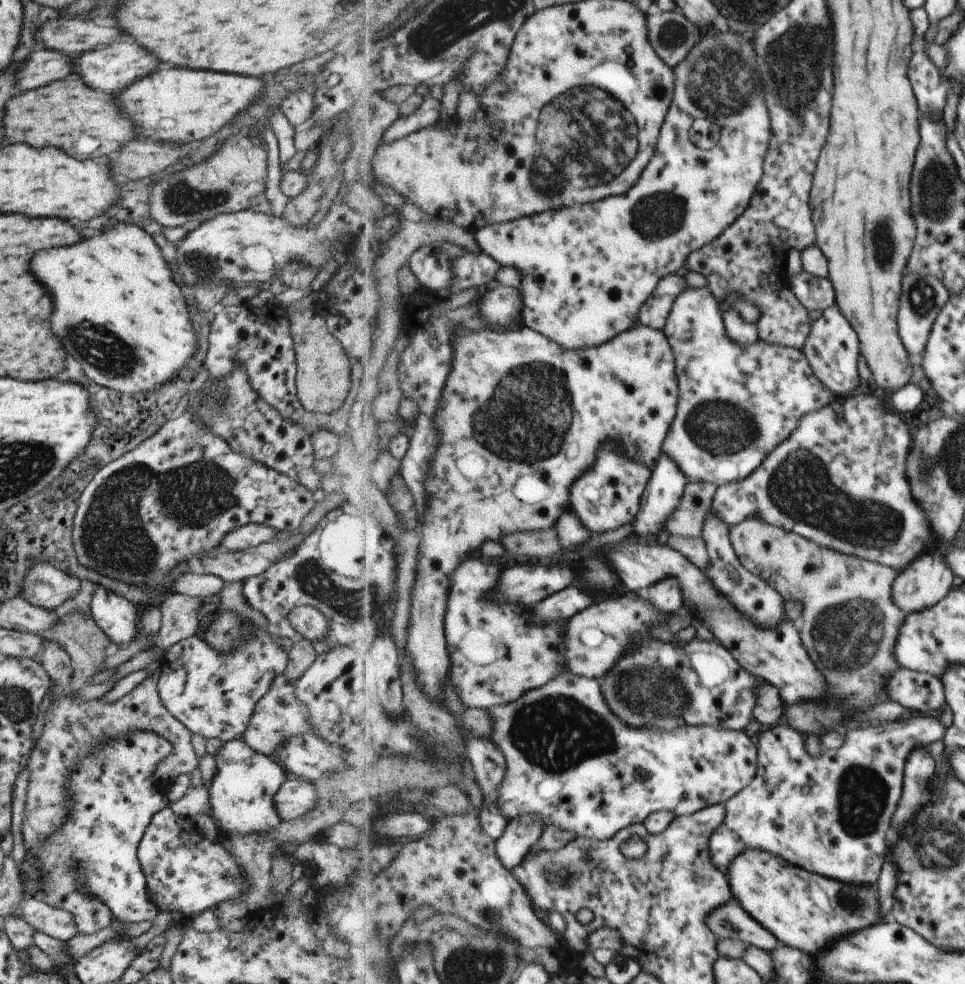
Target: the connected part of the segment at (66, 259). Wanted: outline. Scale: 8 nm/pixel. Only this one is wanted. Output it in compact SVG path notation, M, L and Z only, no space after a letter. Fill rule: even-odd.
M117 222L87 240L49 248L33 256L29 272L47 288L49 298L53 294L53 312L49 318L51 332L55 332L57 340L63 334L65 352L80 364L83 376L94 383L126 395L152 391L176 377L192 358L198 336L193 334L187 320L183 295L171 280L171 272L161 260L159 248L141 228Z

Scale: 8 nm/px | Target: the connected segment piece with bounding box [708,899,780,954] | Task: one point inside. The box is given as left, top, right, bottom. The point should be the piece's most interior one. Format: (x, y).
(731, 921)

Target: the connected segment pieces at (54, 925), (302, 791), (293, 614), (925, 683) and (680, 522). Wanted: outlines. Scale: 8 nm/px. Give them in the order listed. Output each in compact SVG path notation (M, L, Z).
M24 894L19 899L18 910L20 916L33 930L56 938L61 942L77 933L69 912L47 904L41 898Z
M288 776L274 794L275 812L281 821L293 820L315 810L315 789L310 781Z
M309 605L293 607L288 614L288 624L296 630L300 638L310 642L323 639L328 633L327 619L317 608Z
M901 667L886 679L885 688L889 700L900 702L911 712L933 712L939 708L942 710L945 703L947 704L946 688L943 681L940 677L929 673L920 673Z
M710 482L688 483L680 507L673 513L672 519L669 519L666 524L667 534L701 539L704 531L704 520L712 508L712 502L717 491L718 486Z

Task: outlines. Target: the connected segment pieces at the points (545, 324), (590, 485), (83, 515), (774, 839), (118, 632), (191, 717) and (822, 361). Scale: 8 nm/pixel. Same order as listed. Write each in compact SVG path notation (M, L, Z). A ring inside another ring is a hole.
M716 29L703 31L700 43L693 48L689 56L680 65L675 67L677 91L674 92L672 107L666 116L663 130L660 130L661 136L655 154L648 167L642 172L637 184L625 196L610 196L607 199L593 204L586 204L585 206L563 207L563 210L555 210L555 212L545 211L540 215L523 217L508 223L487 225L476 232L479 251L492 256L501 266L515 267L521 271L525 326L543 333L566 349L582 349L608 343L622 332L640 325L641 307L651 298L661 279L664 279L667 275L685 271L692 252L701 250L705 245L712 243L744 214L745 209L752 202L753 195L756 194L759 183L764 178L764 162L772 138L771 114L768 112L763 96L764 88L759 75L757 59L753 44L751 42L741 42L737 34L719 32ZM701 120L715 121L720 127L720 139L714 147L711 147L711 150L709 148L701 150L702 144L697 144L697 136L701 135L697 130L697 124L701 124Z
M610 439L598 452L594 467L573 485L572 508L590 532L605 534L619 526L631 525L640 512L644 492L651 479L652 470L647 465L621 452L617 440Z
M203 386L197 390L197 395L192 399L190 406L187 406L181 416L176 419L169 419L163 426L152 434L149 438L146 438L141 444L135 447L135 450L131 450L129 454L125 456L121 455L121 458L116 458L113 462L109 462L107 466L100 468L92 478L91 482L87 483L87 486L80 492L78 499L76 500L76 512L74 514L73 526L72 526L72 545L75 551L79 564L86 566L87 568L97 571L99 574L108 576L109 578L131 583L137 586L142 584L151 588L155 584L159 584L163 580L163 576L169 573L169 570L178 564L182 558L190 558L193 556L199 556L201 553L209 553L209 549L213 547L219 547L221 539L234 528L253 523L256 525L265 525L275 531L287 531L291 532L299 526L299 522L303 520L303 517L313 508L314 501L312 492L307 490L302 484L293 480L288 476L278 473L276 470L270 469L267 466L255 464L251 462L251 458L245 460L239 453L232 451L229 445L219 437L213 436L210 430L204 425L200 418L196 416L198 411L197 407L203 404L204 395L202 394Z
M917 716L910 718L910 720L903 720L902 718L887 724L881 724L877 728L855 728L846 733L845 744L840 749L827 749L825 754L821 757L812 757L806 751L806 736L804 733L800 733L797 729L791 726L787 726L787 723L783 721L783 724L777 724L772 728L766 728L758 738L758 773L752 780L751 784L748 784L743 791L739 792L726 802L727 814L724 823L713 833L711 840L712 847L712 861L723 871L727 871L727 868L731 866L733 859L737 855L740 855L745 850L759 850L767 851L782 856L785 860L788 860L791 864L804 868L809 872L820 874L821 876L829 877L830 879L845 882L845 884L861 884L863 886L873 887L878 883L880 874L883 871L885 861L887 860L887 854L889 852L889 843L891 838L892 818L896 814L897 807L900 804L902 795L904 794L904 774L906 772L906 764L908 758L915 749L921 747L927 748L930 744L937 741L943 741L948 728L945 728L939 719L933 717Z
M94 587L89 613L113 644L126 646L137 636L135 607L126 598L106 588Z
M252 624L252 634L247 639L242 636L242 642L234 645L229 653L215 652L215 649L195 634L176 642L162 654L157 664L159 676L156 689L160 701L192 733L205 739L217 739L222 743L241 739L255 703L268 691L273 678L283 674L288 661L288 653L282 651L272 638L269 633L260 631Z
M837 304L828 308L812 322L810 335L803 351L821 382L837 397L846 397L849 392L853 392L859 386L862 380L859 367L862 355L859 338L857 332L853 330L853 325L847 322L847 318Z

